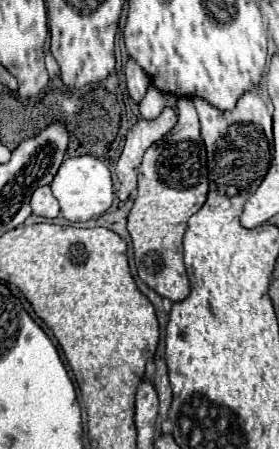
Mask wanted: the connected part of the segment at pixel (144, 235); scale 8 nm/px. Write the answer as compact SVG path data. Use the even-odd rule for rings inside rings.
M181 97L177 103L177 125L163 139L153 143L143 157L139 167L139 191L127 221L139 277L153 291L171 301L183 301L189 295L181 241L189 217L205 203L207 189L207 157L199 133L199 117L191 99Z

